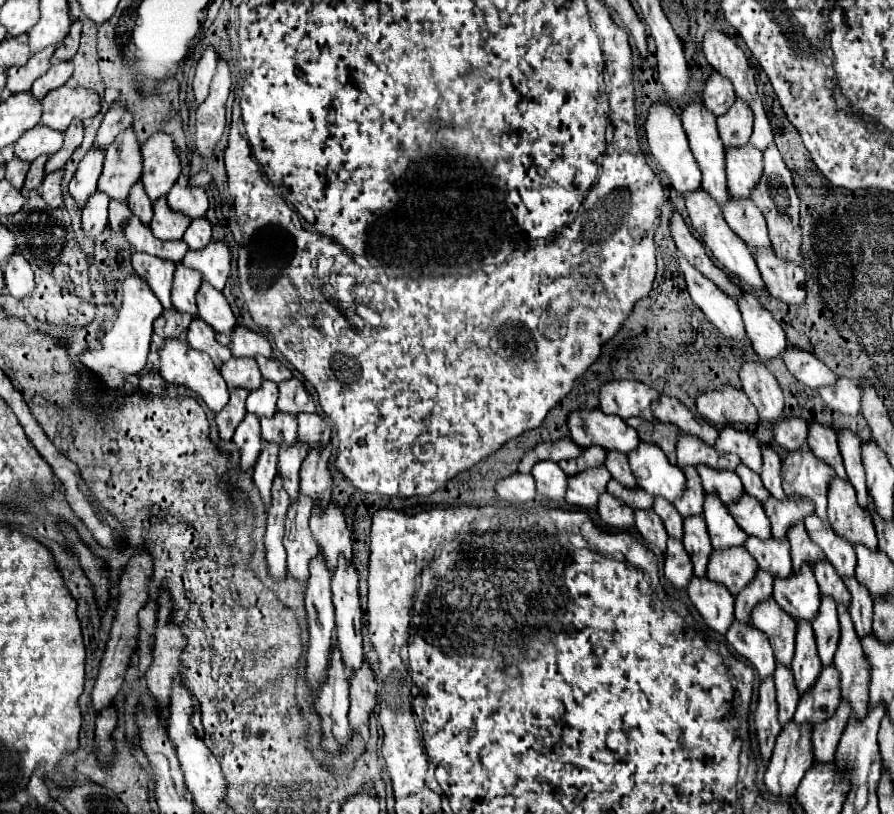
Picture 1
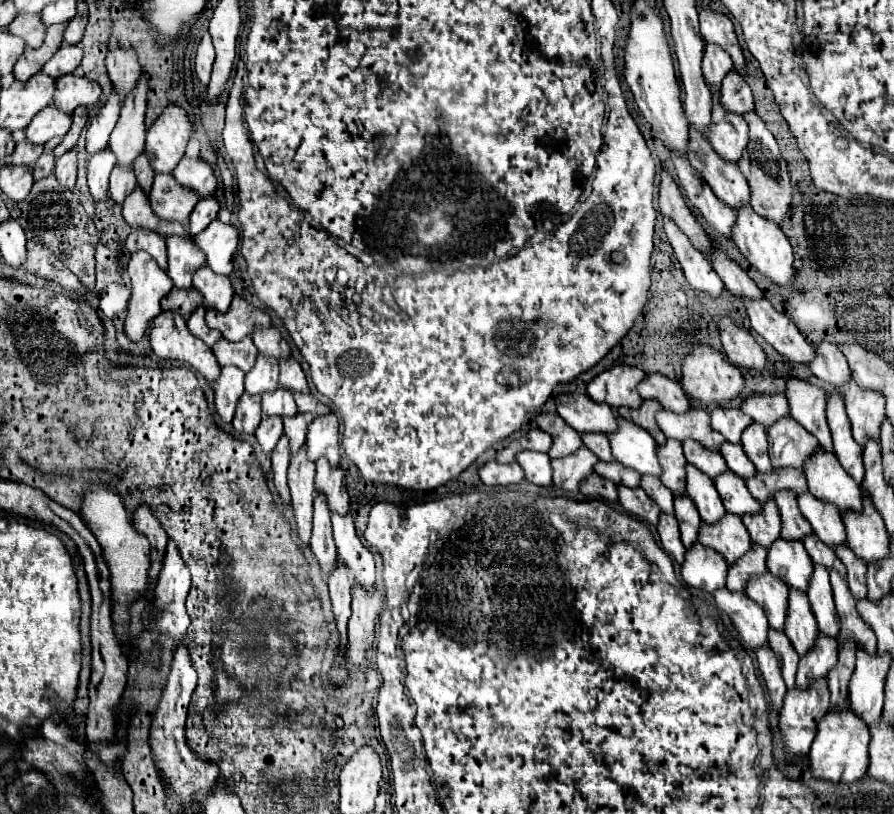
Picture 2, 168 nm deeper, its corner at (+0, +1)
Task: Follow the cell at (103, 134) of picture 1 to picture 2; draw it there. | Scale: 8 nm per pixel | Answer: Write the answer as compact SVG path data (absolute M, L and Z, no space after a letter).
M120 48L110 50L106 58L106 68L114 88L118 88L118 94L122 96L124 102L126 94L134 90L134 84L138 84L138 76L142 76L142 68L136 62L134 52L126 52Z

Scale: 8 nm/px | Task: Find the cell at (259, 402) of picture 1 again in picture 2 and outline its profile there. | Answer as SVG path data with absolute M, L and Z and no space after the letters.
M258 356L254 368L246 374L246 394L262 396L278 388L278 360Z

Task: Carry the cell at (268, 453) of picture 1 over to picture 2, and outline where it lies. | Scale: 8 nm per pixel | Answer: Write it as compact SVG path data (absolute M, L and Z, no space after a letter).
M262 418L262 424L258 426L256 438L258 438L258 442L262 446L262 452L266 456L272 454L280 436L282 436L282 420L280 418Z

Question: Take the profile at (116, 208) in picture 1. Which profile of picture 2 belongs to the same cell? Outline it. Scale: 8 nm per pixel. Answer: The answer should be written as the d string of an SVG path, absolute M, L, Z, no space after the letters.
M116 166L112 170L112 174L110 174L110 190L108 190L112 202L122 206L126 196L134 190L134 186L136 186L136 178L134 178L132 168L130 170L122 170L122 168Z

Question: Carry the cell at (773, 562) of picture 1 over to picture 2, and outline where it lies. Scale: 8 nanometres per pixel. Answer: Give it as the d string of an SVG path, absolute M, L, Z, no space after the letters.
M770 500L760 514L756 516L742 516L742 522L746 526L746 530L750 532L752 544L762 546L762 548L770 548L774 544L774 540L780 538L782 532L782 520L780 520L780 512L774 500Z

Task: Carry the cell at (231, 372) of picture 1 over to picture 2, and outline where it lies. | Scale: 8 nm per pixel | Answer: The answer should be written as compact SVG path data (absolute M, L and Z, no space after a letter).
M222 338L212 350L220 366L236 366L242 372L250 372L250 368L254 368L254 360L258 358L252 338L244 338L240 342L228 342Z

